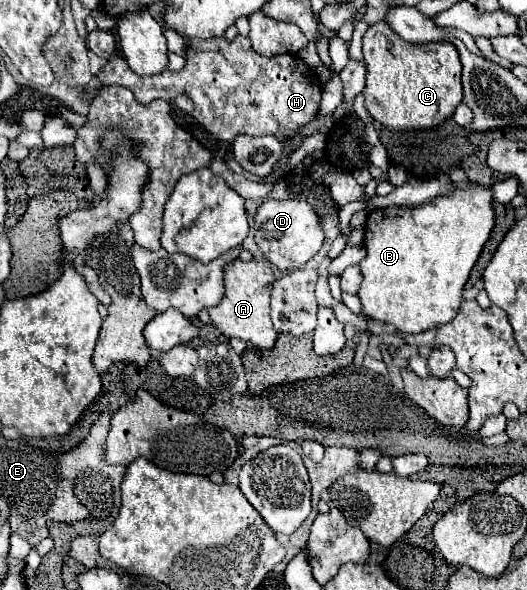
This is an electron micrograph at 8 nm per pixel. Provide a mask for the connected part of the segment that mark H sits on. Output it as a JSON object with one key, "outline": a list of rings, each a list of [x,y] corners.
{"outline":[[[237,35],[233,41],[227,41],[225,37],[215,37],[215,39],[185,39],[187,43],[187,65],[183,67],[183,71],[163,71],[155,77],[137,77],[137,73],[133,73],[127,65],[127,61],[119,61],[119,59],[109,59],[105,63],[105,67],[97,73],[97,77],[101,79],[103,85],[123,85],[127,89],[131,89],[137,97],[137,101],[141,103],[151,103],[153,99],[164,99],[165,101],[171,101],[179,95],[179,93],[185,93],[193,99],[195,103],[195,111],[193,111],[193,117],[197,119],[197,123],[201,123],[209,133],[213,133],[217,139],[221,141],[233,141],[237,137],[237,133],[249,133],[249,135],[277,135],[279,139],[281,137],[287,137],[289,133],[295,133],[299,127],[303,127],[305,123],[309,123],[311,119],[315,119],[317,111],[319,111],[319,101],[321,101],[321,81],[319,81],[319,75],[315,71],[311,71],[303,59],[295,57],[295,55],[277,55],[277,57],[265,57],[265,55],[259,55],[257,51],[253,51],[253,45],[249,41],[249,37],[243,37],[243,35]]]}

